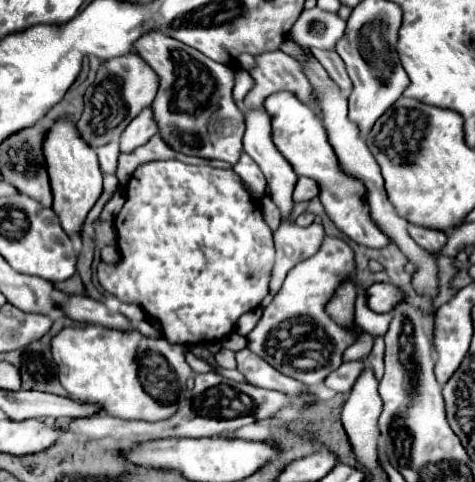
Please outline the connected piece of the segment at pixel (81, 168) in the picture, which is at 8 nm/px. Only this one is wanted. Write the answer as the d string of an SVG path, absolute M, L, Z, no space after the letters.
M70 119L54 121L54 125L46 133L48 135L42 143L42 155L54 195L52 209L56 211L60 225L66 233L78 233L88 211L94 207L102 193L102 171L98 165L98 157L96 151L82 141L76 125Z

